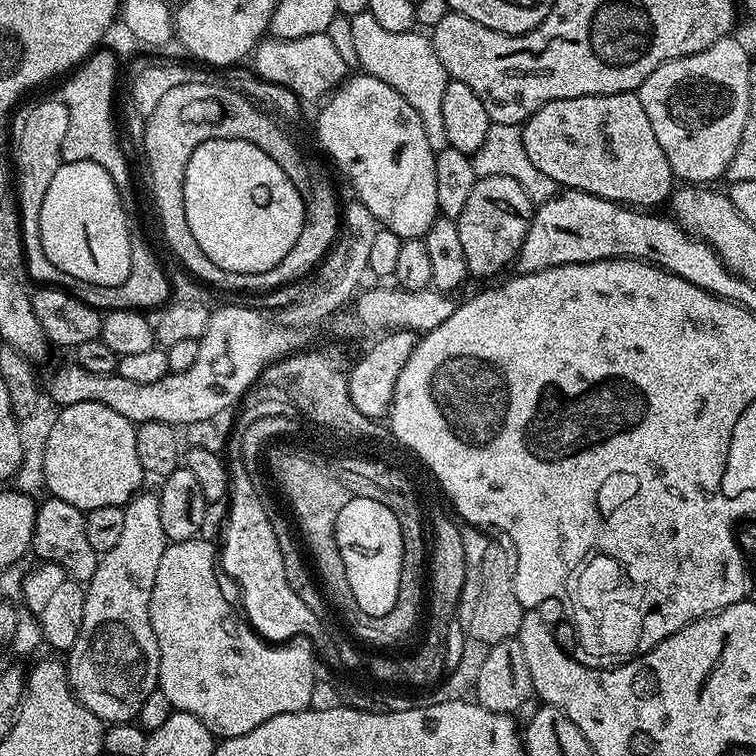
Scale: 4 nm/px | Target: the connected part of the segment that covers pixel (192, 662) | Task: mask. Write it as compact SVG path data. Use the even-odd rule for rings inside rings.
M200 539L169 543L162 554L162 562L158 562L158 574L154 574L150 622L160 651L158 691L170 698L175 711L194 714L194 718L198 718L198 722L202 722L216 738L250 734L250 730L262 726L262 722L270 722L270 718L278 714L305 711L318 679L318 660L312 645L303 638L277 644L261 638L247 619L242 618L237 609L237 613L232 609L220 585L217 545Z

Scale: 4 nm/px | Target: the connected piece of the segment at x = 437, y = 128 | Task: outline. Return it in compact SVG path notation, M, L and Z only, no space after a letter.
M368 11L351 17L347 24L348 40L352 43L352 52L357 62L364 67L361 69L367 75L386 82L386 86L394 86L394 90L398 90L398 94L402 94L402 98L406 98L406 102L418 110L418 118L422 118L422 126L433 152L438 153L447 148L448 139L440 113L440 89L448 83L450 77L442 62L438 62L438 54L431 39L420 30L402 34L386 30L376 21L374 14Z

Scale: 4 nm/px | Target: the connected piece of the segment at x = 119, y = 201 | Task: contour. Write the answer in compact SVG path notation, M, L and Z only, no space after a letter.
M70 162L69 164L61 164L60 169L54 174L54 178L50 178L50 187L46 190L46 207L40 215L40 237L44 239L44 249L49 254L56 254L60 248L60 260L58 256L58 266L66 274L70 274L70 278L78 278L87 284L94 286L118 286L122 282L126 282L126 274L130 274L130 262L132 261L132 237L133 229L128 229L128 216L124 213L125 201L122 199L120 192L116 188L116 183L110 178L110 174L106 174L106 170L102 170L102 166L98 166L94 162Z

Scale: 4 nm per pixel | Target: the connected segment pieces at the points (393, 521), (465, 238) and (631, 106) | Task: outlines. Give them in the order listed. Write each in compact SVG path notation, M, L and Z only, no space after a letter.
M375 495L353 496L350 502L346 502L346 506L343 506L342 510L338 510L336 541L338 550L342 554L344 573L356 605L371 616L389 614L395 608L397 601L399 575L402 572L403 560L403 532L399 528L397 512L383 504Z
M481 176L477 179L474 190L470 190L466 210L462 210L456 221L462 250L466 253L466 266L473 277L496 276L511 260L513 263L519 257L533 211L532 199L514 178Z
M619 92L609 96L583 96L582 98L562 98L554 102L546 102L531 118L525 120L523 125L522 146L526 146L526 155L530 157L530 162L534 162L537 170L542 170L542 174L554 178L554 182L564 190L575 190L577 192L589 192L603 200L613 200L616 204L625 206L635 206L640 210L648 210L651 204L660 204L669 199L674 191L674 177L670 162L666 162L666 153L662 151L662 146L658 146L658 137L654 134L654 129L650 127L650 118L646 118L646 110L642 110L642 102L636 92Z

